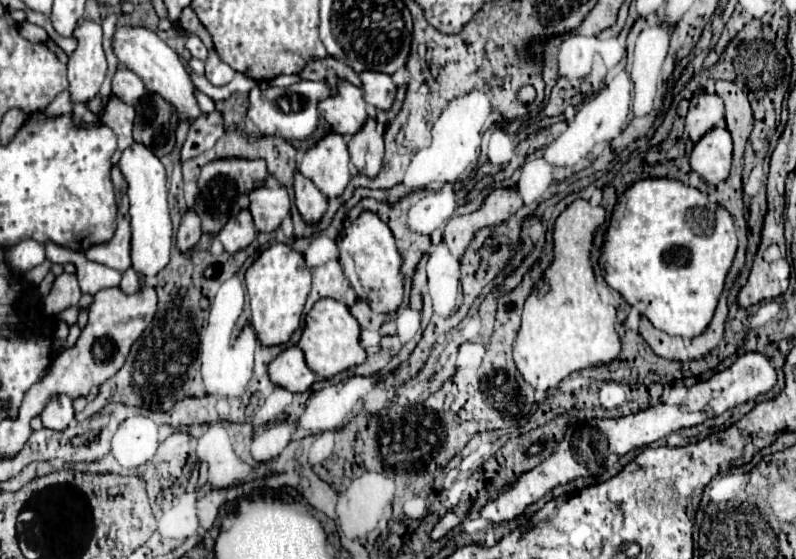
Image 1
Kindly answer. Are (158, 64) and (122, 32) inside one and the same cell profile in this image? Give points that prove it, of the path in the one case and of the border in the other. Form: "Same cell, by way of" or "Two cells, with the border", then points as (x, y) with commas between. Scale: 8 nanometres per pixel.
Same cell, by way of (154, 49)

